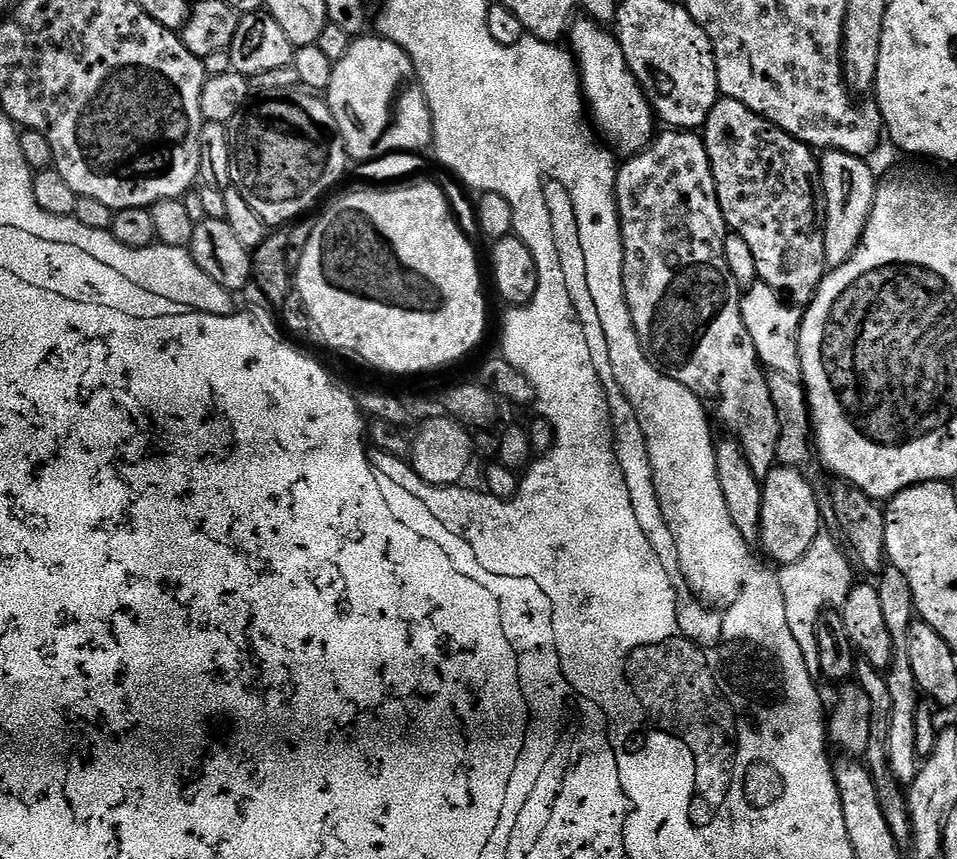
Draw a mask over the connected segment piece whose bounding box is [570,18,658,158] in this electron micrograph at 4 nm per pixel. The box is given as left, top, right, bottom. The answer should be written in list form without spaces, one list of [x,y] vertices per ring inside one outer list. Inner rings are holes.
[[[592,18],[587,19],[577,19],[570,29],[570,51],[580,73],[587,115],[595,131],[609,145],[614,146],[621,157],[635,156],[652,143],[658,121],[652,111],[652,104],[634,78],[615,35],[609,29],[607,32],[603,23]]]

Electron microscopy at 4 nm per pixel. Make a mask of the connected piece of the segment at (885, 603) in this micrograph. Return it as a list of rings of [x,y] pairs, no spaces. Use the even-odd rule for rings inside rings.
[[[885,567],[878,576],[878,599],[882,601],[882,615],[886,617],[886,630],[892,639],[892,663],[886,669],[886,679],[890,690],[892,714],[888,718],[888,770],[897,781],[910,782],[916,777],[918,757],[914,742],[914,722],[916,710],[922,700],[922,693],[916,686],[914,670],[910,670],[908,653],[908,631],[914,619],[912,595],[908,580],[902,578],[902,570]]]

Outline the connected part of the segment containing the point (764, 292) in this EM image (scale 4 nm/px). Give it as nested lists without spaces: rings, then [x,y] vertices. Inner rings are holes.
[[[759,282],[753,283],[741,295],[740,313],[742,322],[750,334],[750,342],[754,342],[754,350],[761,365],[778,374],[799,377],[801,313],[793,310],[783,296],[770,290],[770,286]]]

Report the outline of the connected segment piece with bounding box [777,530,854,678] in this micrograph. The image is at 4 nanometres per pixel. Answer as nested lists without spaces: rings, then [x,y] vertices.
[[[817,531],[817,534],[802,558],[783,565],[777,576],[779,589],[785,603],[786,622],[790,625],[794,642],[801,647],[806,668],[816,678],[821,675],[820,656],[818,652],[817,622],[819,616],[830,607],[841,607],[854,583],[852,577],[853,563],[843,547],[833,536]]]

